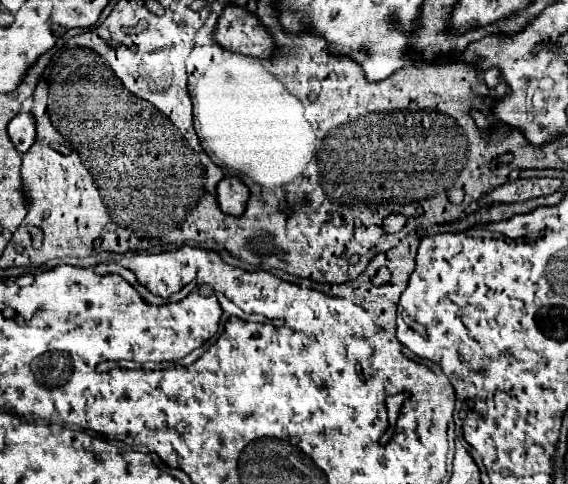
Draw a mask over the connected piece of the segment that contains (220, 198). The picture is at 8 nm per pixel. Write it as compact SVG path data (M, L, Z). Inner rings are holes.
M225 176L217 184L217 204L225 214L241 216L245 212L247 198L249 198L249 188L237 176Z

